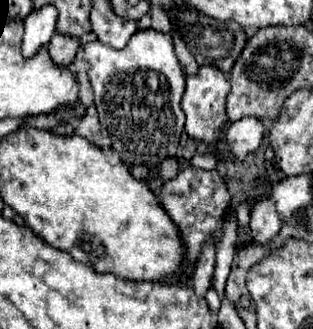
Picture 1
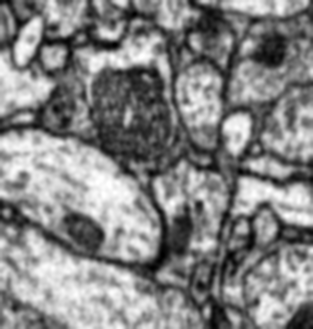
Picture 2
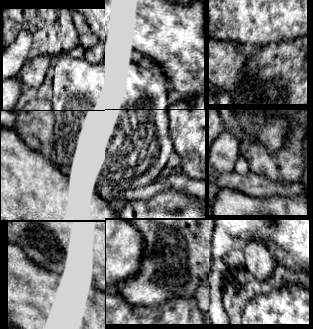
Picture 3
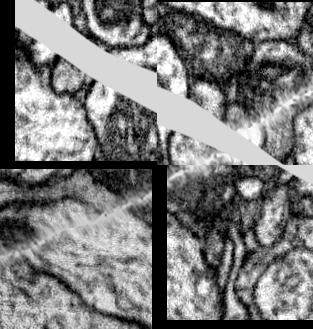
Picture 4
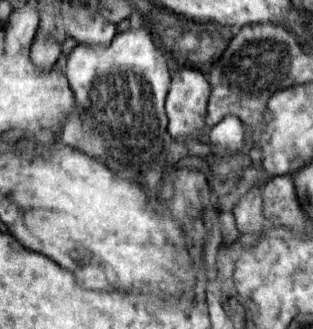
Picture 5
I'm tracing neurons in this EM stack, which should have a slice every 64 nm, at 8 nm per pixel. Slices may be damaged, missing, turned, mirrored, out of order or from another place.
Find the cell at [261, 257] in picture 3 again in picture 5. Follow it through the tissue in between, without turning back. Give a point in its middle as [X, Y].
[249, 214]

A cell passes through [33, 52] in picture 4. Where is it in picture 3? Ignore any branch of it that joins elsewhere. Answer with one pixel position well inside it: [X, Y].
[12, 60]

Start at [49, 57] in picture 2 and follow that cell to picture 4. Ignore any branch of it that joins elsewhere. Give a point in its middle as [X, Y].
[66, 78]

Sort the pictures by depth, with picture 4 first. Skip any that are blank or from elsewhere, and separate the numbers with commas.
4, 5, 1, 2, 3

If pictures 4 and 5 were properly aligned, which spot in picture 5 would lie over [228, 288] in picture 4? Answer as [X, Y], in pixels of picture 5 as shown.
[209, 261]

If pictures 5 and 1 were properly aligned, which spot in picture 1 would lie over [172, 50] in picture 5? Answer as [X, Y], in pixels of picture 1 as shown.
[192, 46]

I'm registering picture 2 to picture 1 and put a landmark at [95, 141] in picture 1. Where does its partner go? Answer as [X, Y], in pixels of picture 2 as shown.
[93, 134]

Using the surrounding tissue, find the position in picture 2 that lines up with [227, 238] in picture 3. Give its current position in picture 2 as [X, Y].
[236, 226]

